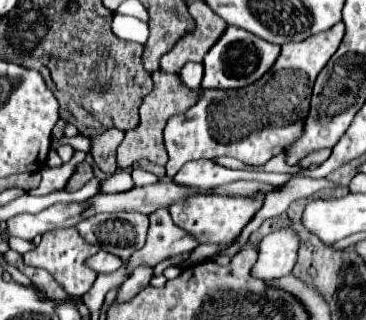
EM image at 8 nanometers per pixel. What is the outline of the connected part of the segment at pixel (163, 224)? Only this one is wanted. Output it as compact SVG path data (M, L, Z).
M157 210L149 216L149 232L147 244L129 258L129 270L135 270L135 264L151 264L157 266L161 260L169 256L177 256L181 252L191 252L199 246L197 238L179 228L167 210Z

